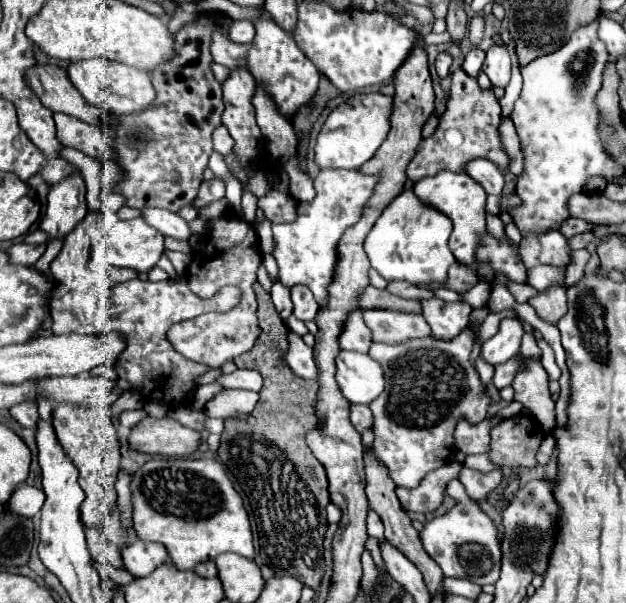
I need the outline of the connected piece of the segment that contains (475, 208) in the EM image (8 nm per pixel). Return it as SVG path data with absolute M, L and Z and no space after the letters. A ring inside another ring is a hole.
M438 172L436 176L422 178L414 184L414 194L420 198L420 202L434 206L442 214L446 214L454 222L454 232L452 232L452 254L456 256L458 262L470 264L474 262L474 252L478 248L478 234L486 230L484 222L484 206L486 206L486 192L480 184L476 184L468 174L456 174L456 172Z

